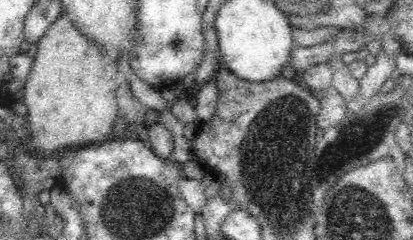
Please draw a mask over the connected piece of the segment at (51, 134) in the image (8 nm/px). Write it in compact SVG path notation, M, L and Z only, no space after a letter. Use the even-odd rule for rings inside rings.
M61 17L46 31L39 40L38 52L31 61L31 69L25 85L22 88L23 102L27 107L28 123L30 123L28 149L59 156L68 150L75 150L100 144L112 138L114 121L119 115L117 104L117 90L121 87L121 78L116 62L106 56L104 50L100 50L94 42L82 36L68 18Z

